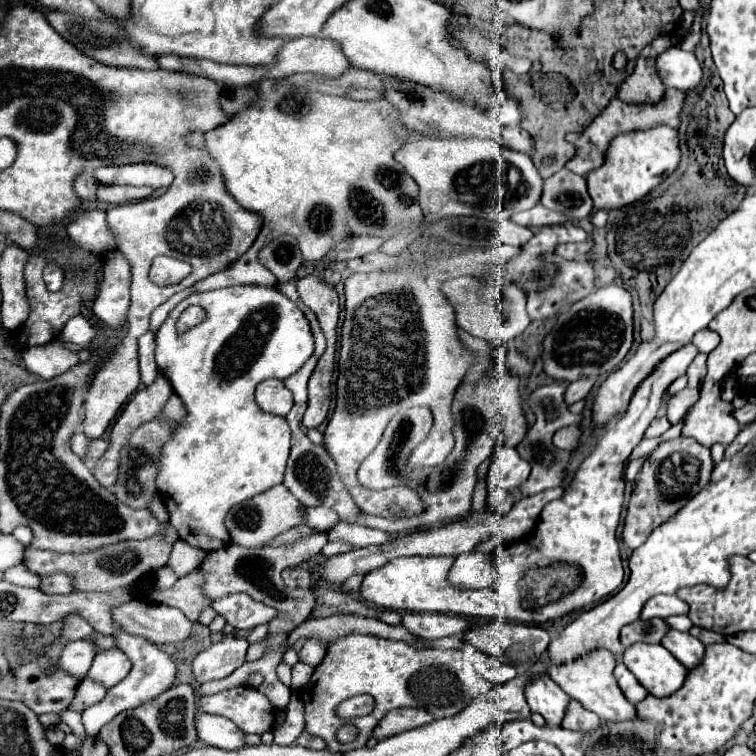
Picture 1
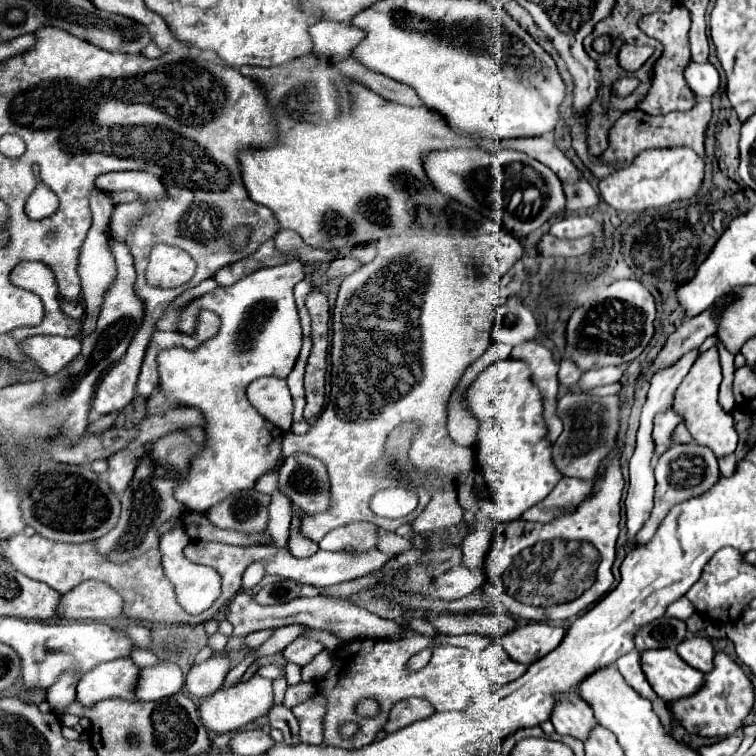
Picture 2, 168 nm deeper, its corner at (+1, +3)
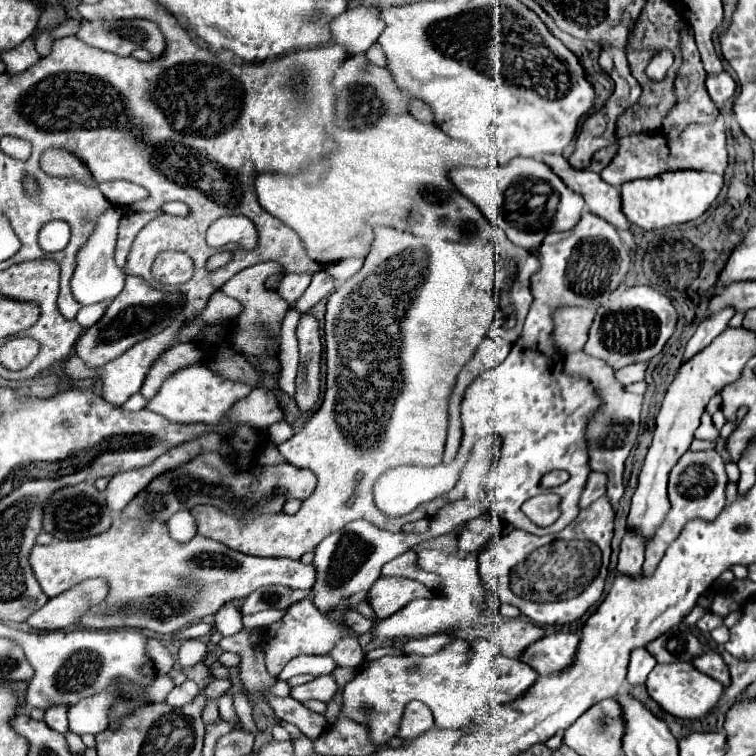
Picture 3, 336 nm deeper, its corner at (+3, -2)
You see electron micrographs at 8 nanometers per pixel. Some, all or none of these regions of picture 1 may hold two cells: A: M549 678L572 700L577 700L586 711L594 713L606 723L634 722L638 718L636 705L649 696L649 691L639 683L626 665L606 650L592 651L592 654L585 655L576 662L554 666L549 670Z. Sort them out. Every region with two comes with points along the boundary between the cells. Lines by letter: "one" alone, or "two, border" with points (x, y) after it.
A: two, border (619, 659), (614, 667), (613, 675), (624, 696), (635, 705)

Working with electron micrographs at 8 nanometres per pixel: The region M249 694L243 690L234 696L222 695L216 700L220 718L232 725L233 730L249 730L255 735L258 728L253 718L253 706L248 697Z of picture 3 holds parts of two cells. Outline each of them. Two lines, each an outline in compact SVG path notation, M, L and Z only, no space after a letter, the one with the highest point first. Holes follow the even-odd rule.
M243 690L235 693L232 696L232 703L235 707L236 714L238 715L238 720L243 726L243 730L249 730L255 735L258 733L258 728L253 718L253 706L248 697L249 694Z
M228 692L216 700L220 718L227 723L230 723L233 730L243 730L243 726L238 720L239 718L236 714L236 710L234 710L235 707L232 703L232 700L232 696L228 694Z

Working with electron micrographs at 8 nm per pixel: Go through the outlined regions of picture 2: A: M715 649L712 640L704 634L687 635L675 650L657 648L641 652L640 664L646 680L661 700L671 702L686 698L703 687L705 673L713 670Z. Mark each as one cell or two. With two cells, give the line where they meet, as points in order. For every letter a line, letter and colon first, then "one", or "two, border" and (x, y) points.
A: two, border (675, 650), (685, 661), (704, 673)

